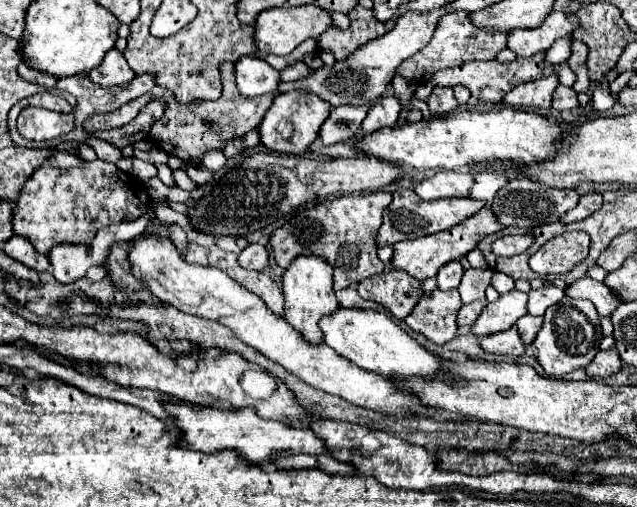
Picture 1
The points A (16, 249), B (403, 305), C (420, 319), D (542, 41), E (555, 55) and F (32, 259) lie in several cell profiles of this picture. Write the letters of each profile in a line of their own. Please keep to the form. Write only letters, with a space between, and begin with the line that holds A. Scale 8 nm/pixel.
A F
B
C
D
E

